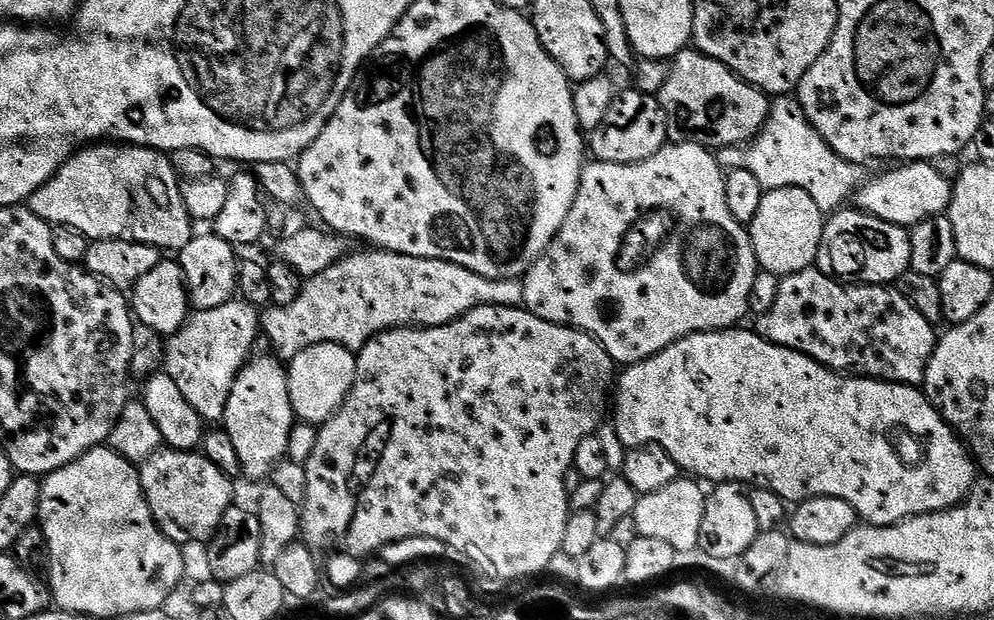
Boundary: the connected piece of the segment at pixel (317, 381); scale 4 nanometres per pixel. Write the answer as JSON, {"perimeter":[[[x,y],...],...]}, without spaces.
{"perimeter":[[[319,344],[302,350],[287,365],[290,402],[297,421],[322,426],[343,408],[356,384],[357,353],[337,344]]]}

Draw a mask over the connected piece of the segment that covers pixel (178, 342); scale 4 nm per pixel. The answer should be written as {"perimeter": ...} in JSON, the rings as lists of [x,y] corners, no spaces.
{"perimeter":[[[233,298],[217,308],[206,308],[196,310],[189,315],[188,321],[175,332],[173,336],[167,337],[166,347],[162,352],[162,366],[170,378],[174,378],[178,390],[182,390],[182,398],[198,410],[198,414],[205,422],[223,421],[226,414],[226,404],[230,394],[234,390],[234,384],[244,365],[253,359],[256,348],[256,339],[262,336],[262,316],[253,306],[245,300]]]}

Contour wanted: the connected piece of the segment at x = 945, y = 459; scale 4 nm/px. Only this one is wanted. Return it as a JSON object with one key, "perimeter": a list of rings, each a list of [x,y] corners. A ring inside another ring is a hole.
{"perimeter":[[[737,326],[718,332],[696,332],[685,340],[679,340],[677,344],[671,344],[649,360],[643,360],[641,364],[629,364],[623,369],[614,388],[614,425],[618,438],[628,450],[657,444],[659,448],[666,450],[666,454],[670,454],[670,458],[674,458],[674,462],[678,462],[678,466],[689,477],[699,478],[701,481],[712,480],[713,485],[743,484],[774,490],[774,494],[778,494],[786,502],[813,500],[823,496],[842,498],[842,502],[850,502],[850,506],[854,506],[857,517],[865,525],[874,528],[888,528],[891,524],[911,520],[914,516],[924,516],[928,512],[944,512],[967,501],[978,479],[977,465],[964,441],[940,417],[938,410],[919,387],[833,372],[825,364],[819,364],[806,354],[772,344],[759,331],[743,332],[742,329],[743,327]]]}

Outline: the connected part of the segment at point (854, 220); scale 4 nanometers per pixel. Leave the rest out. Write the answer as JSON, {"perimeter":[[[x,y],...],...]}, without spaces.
{"perimeter":[[[848,210],[837,211],[824,225],[818,257],[820,271],[850,284],[895,285],[909,271],[912,263],[912,237],[909,229],[859,210],[844,211]]]}

